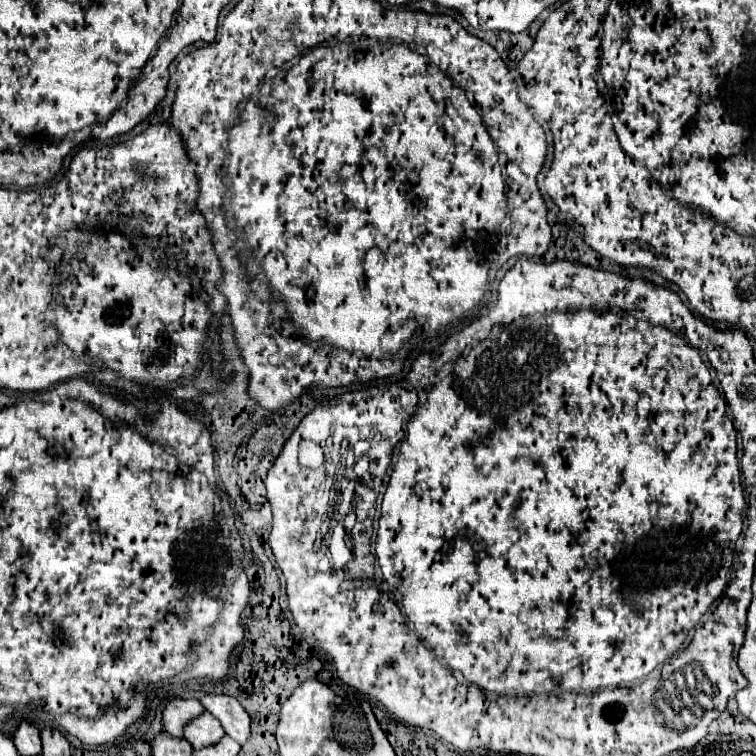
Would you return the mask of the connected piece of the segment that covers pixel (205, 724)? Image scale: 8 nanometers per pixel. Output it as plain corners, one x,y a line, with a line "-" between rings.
208,712
200,714
200,718
192,720
192,722
184,728
184,738
186,738
196,750
220,742
222,736
224,736
224,728
222,728
220,722
216,722
216,718
212,718
212,714
208,714

